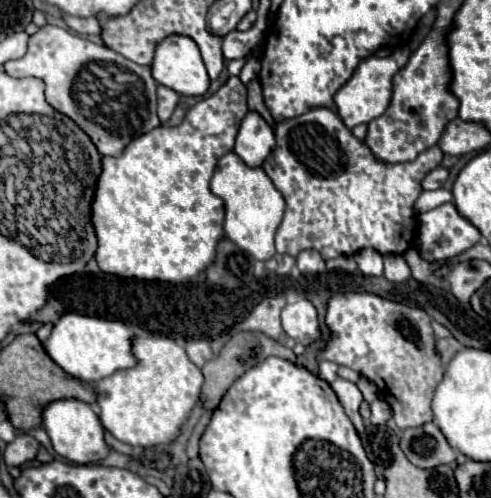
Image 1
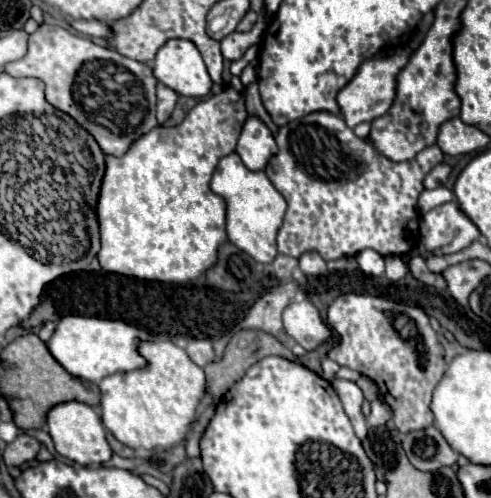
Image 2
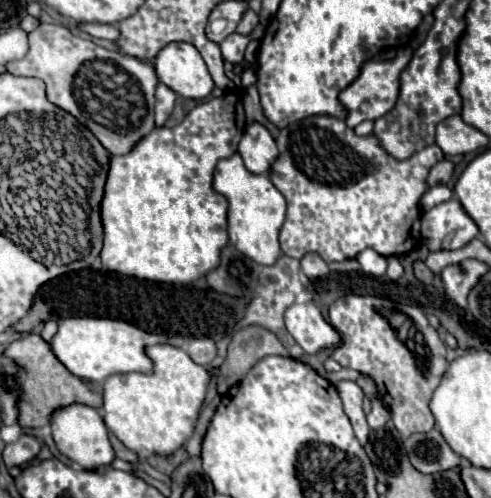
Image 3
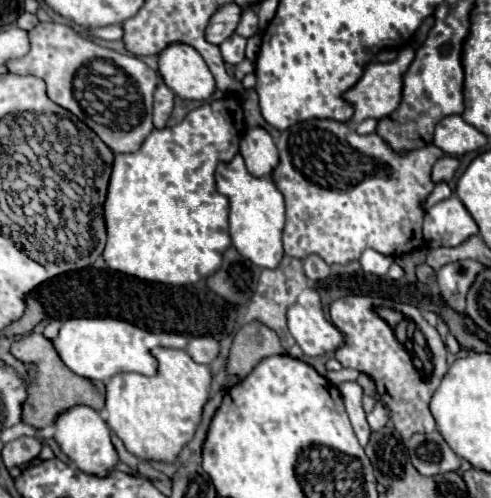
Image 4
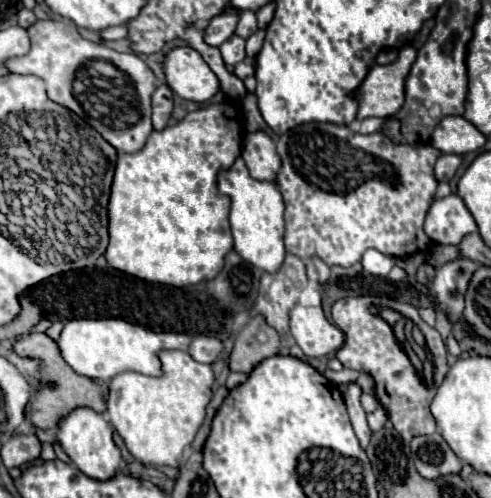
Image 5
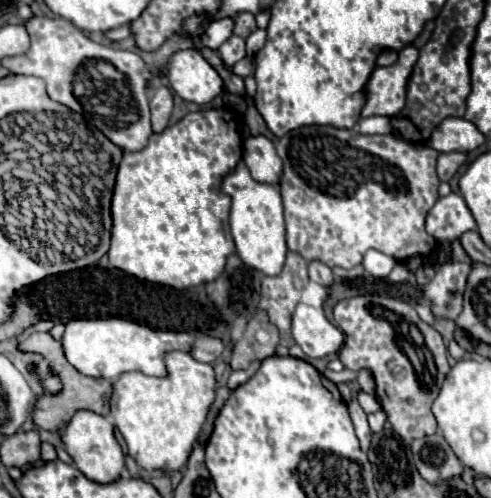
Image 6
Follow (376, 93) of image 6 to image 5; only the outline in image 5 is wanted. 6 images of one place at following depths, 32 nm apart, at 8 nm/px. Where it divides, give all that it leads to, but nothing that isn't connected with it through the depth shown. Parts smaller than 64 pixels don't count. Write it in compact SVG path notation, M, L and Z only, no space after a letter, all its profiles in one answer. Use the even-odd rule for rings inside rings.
M406 46L400 50L398 60L392 64L370 66L360 88L352 94L358 100L356 120L370 116L388 118L404 102L404 78L416 60L416 48Z

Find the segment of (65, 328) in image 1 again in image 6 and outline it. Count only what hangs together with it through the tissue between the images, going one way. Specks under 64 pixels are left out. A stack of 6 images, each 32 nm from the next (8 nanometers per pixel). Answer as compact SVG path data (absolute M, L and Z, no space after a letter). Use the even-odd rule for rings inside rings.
M98 318L98 320L72 320L66 324L66 332L60 340L66 360L84 376L116 380L124 372L142 372L146 376L164 376L164 354L172 350L190 350L192 336L188 332L152 330L148 326L128 322L122 318Z

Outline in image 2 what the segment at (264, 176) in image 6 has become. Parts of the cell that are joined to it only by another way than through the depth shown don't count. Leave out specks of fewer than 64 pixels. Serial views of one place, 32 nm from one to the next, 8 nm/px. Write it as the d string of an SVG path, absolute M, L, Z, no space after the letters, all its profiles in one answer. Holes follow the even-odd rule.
M248 116L240 132L236 154L250 170L264 170L268 158L276 154L276 142L268 126L258 116Z

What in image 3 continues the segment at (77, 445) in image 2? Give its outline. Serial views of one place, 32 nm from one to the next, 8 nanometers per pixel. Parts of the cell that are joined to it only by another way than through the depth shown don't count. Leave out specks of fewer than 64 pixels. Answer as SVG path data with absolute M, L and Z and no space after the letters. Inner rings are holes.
M70 404L70 406L58 408L56 412L52 412L50 428L52 428L52 438L54 438L60 454L64 454L72 462L80 464L82 468L86 468L86 470L104 468L114 460L114 450L108 440L108 430L106 430L104 420L98 410L94 410L86 404Z

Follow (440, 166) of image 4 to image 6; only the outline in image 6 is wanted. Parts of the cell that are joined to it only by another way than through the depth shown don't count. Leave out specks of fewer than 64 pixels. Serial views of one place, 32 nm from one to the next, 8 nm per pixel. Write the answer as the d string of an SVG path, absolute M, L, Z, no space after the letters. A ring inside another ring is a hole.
M448 152L448 154L440 154L438 156L438 166L436 166L436 172L438 172L438 178L444 178L444 182L448 182L458 166L466 160L466 154L462 152Z

